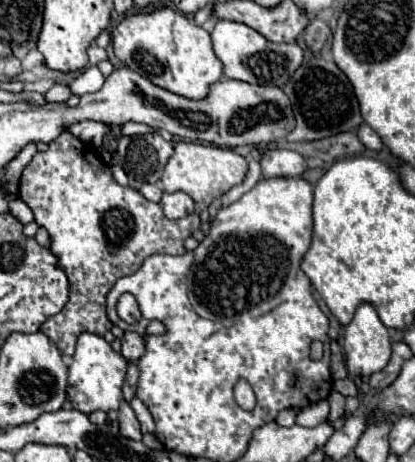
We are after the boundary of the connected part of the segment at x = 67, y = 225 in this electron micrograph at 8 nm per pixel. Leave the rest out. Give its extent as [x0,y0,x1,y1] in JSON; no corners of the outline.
[19,132,199,356]

